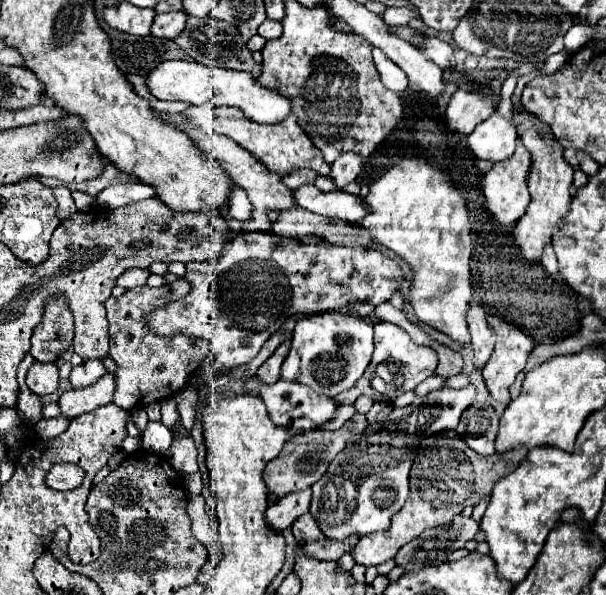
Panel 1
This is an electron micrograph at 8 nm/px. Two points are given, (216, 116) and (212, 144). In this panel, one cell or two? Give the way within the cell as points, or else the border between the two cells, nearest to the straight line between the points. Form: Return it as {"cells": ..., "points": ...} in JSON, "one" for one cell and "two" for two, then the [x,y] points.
{"cells":"two","points":[[181,114],[187,123],[190,123],[199,131],[213,132],[217,135],[229,137],[230,140],[235,141],[237,145],[246,149],[263,165]]}

